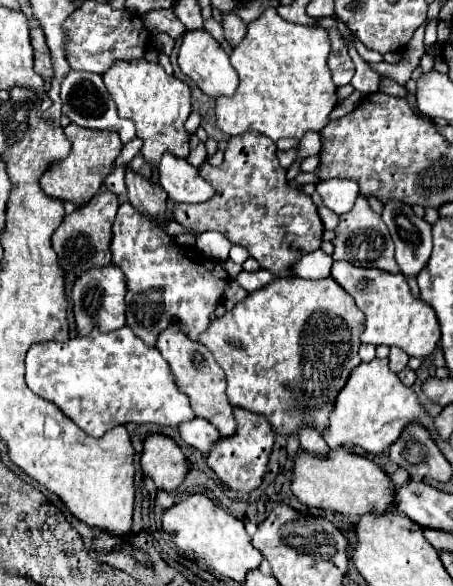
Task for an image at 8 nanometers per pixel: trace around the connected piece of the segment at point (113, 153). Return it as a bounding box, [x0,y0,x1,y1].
[41,123,123,207]

